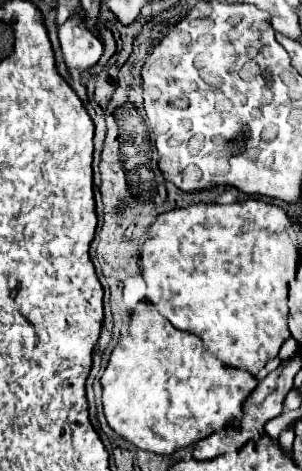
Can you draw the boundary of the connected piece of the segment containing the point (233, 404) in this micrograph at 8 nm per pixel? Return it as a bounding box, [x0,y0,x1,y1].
[100,301,258,455]

